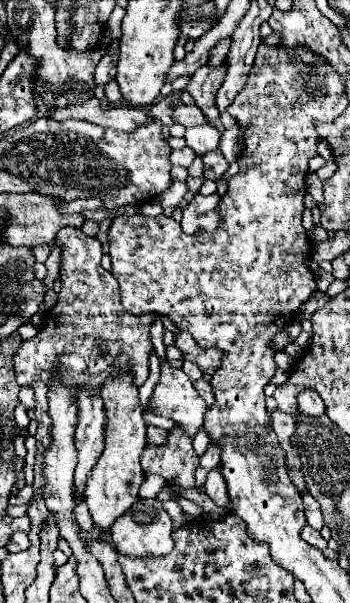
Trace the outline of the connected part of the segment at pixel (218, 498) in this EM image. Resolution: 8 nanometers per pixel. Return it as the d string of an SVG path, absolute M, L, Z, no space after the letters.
M212 469L208 473L208 481L204 485L204 493L218 505L218 507L226 507L228 505L228 493L226 493L226 485L224 479L220 477L220 471Z

